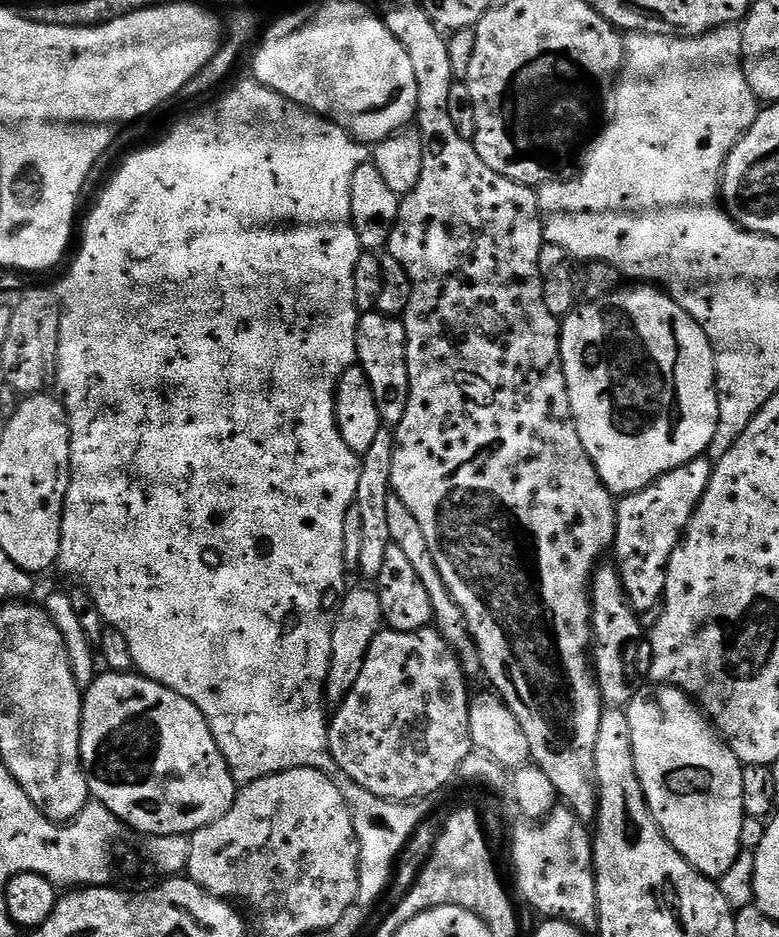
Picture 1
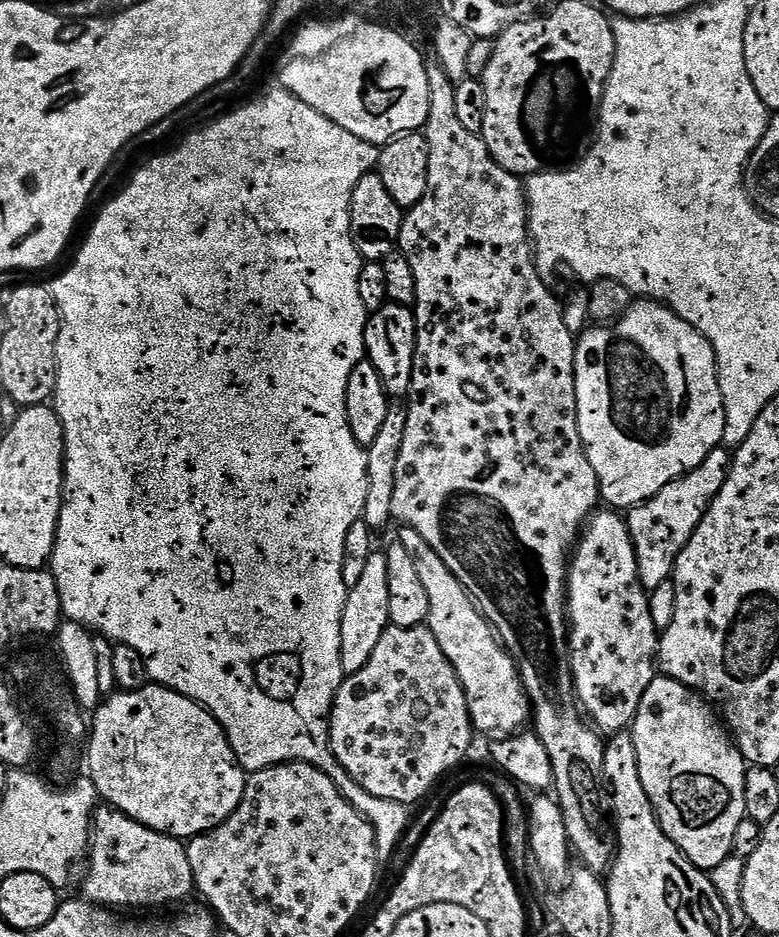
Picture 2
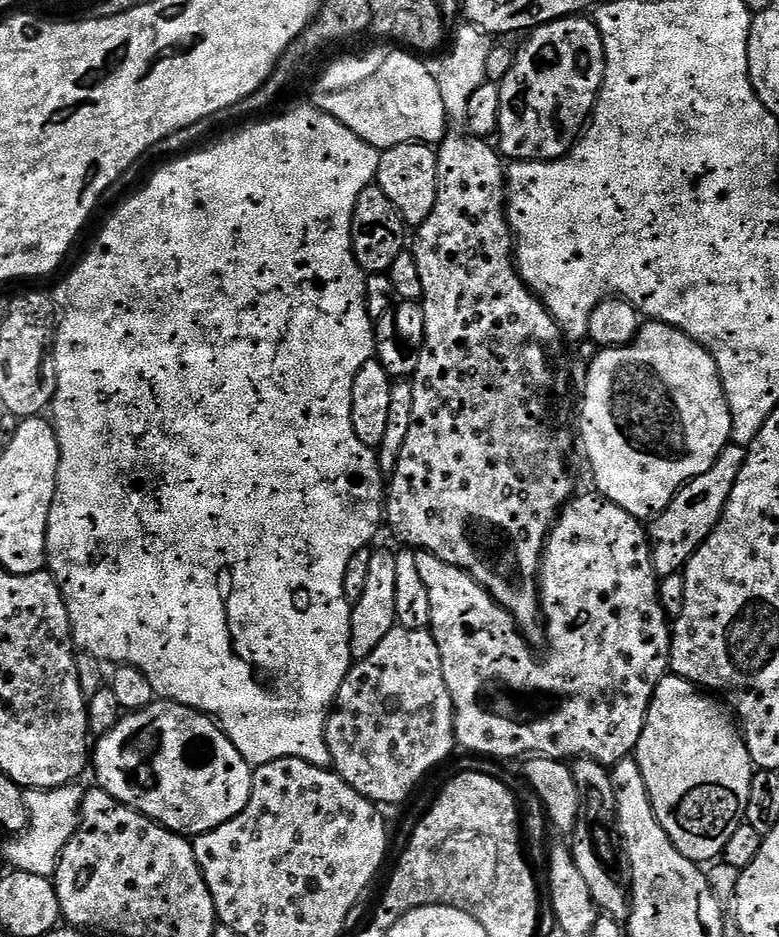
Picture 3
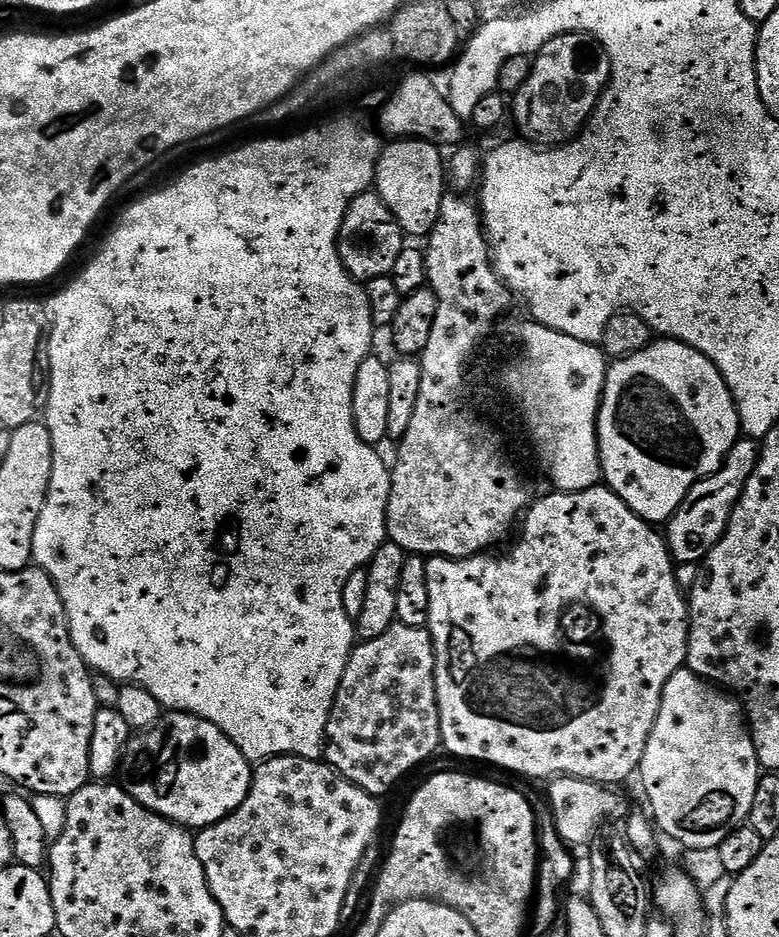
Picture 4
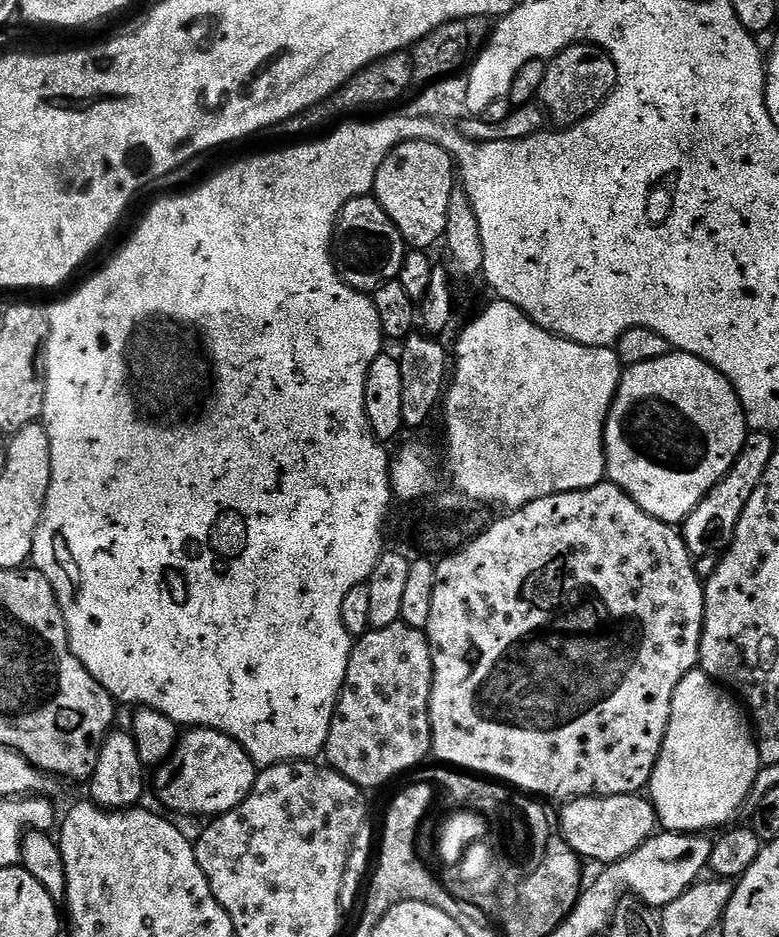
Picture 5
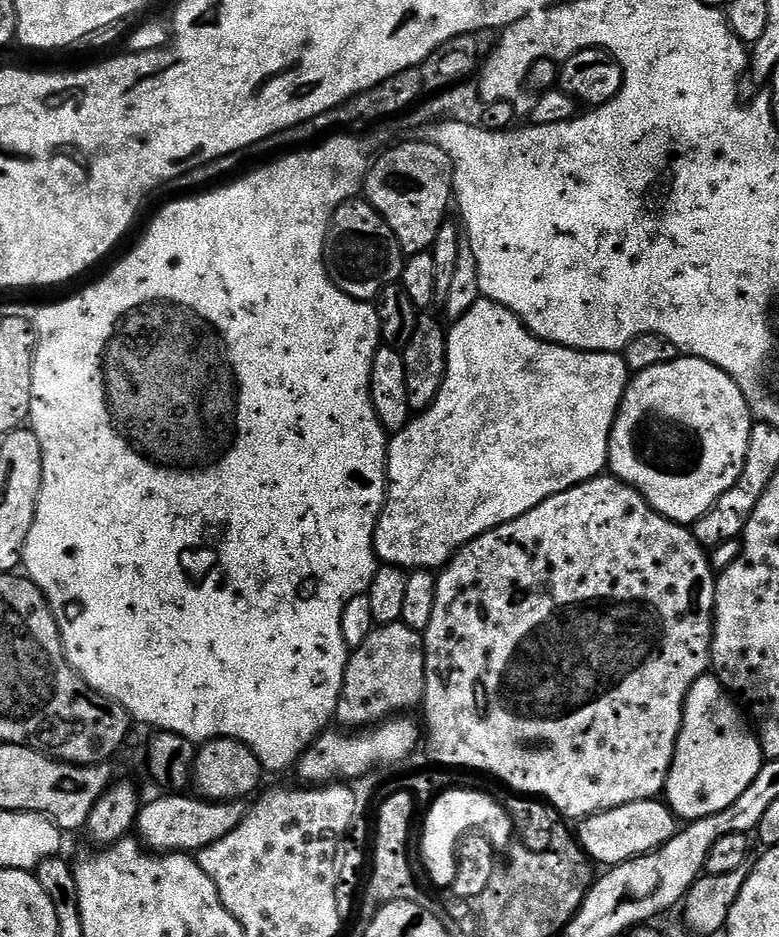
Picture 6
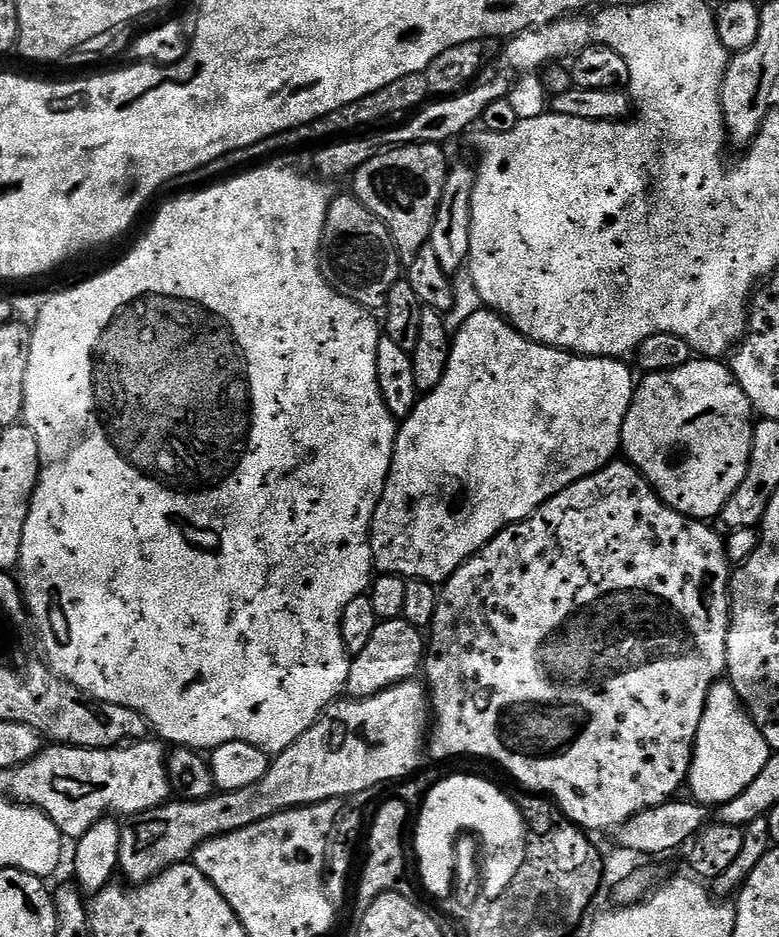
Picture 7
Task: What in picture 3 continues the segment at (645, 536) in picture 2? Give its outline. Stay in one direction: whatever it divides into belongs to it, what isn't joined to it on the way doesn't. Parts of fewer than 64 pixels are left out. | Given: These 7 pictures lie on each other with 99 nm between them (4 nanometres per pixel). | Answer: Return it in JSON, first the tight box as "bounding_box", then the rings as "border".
{"bounding_box":[647,443,746,577],"border":[[[729,443],[710,470],[706,474],[698,474],[658,514],[655,520],[647,525],[648,542],[652,545],[652,565],[657,577],[672,576],[683,573],[688,560],[706,542],[712,528],[718,526],[718,518],[722,518],[722,510],[730,498],[730,490],[734,490],[734,482],[738,482],[738,470],[746,462],[746,448],[743,444]]]}

